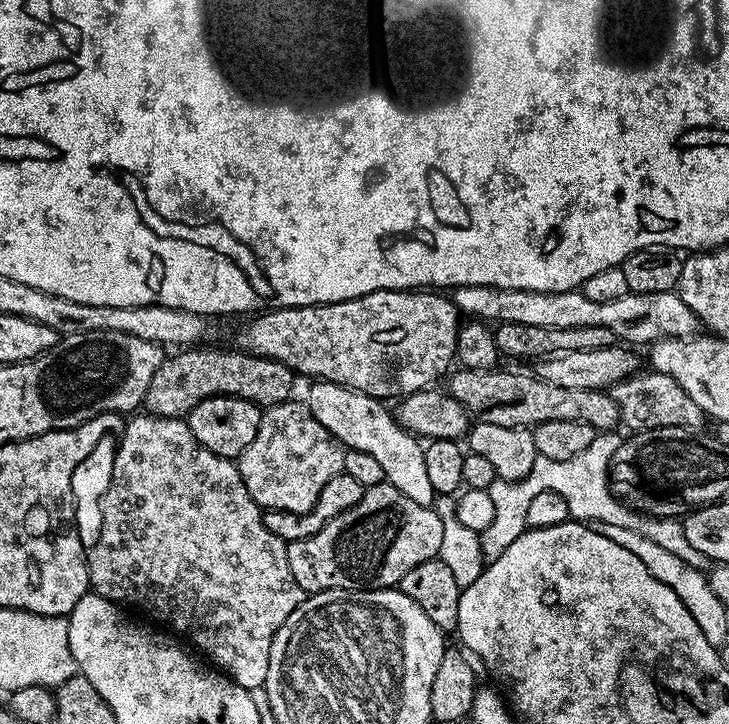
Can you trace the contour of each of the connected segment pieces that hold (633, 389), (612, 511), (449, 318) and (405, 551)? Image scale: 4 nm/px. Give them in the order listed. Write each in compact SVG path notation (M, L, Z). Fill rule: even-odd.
M642 370L637 374L618 381L610 389L610 395L620 410L620 420L629 433L649 432L659 428L691 428L703 429L706 423L704 411L670 378L670 374L662 374L651 370Z
M616 430L601 431L594 438L594 442L590 442L590 446L582 450L582 454L566 458L566 462L554 462L550 458L537 456L534 470L530 470L530 474L526 474L526 478L521 480L495 480L487 488L495 512L490 526L480 534L483 557L490 562L496 560L498 554L502 554L506 546L510 546L514 538L521 536L528 528L527 510L530 502L543 491L554 491L566 500L573 521L591 522L596 526L609 524L622 526L622 530L634 530L658 542L658 546L666 546L666 550L670 550L670 554L678 554L682 562L701 570L707 569L710 564L709 558L686 539L683 519L674 516L648 516L645 512L629 508L612 492L612 484L608 480L608 467L614 458L614 450L618 450L622 439L621 433L618 433Z
M393 290L371 292L337 304L264 310L249 320L252 321L236 336L235 347L239 351L282 362L301 377L328 380L388 402L391 396L403 398L412 392L425 391L453 367L462 313L451 298L439 291Z
M382 483L365 491L362 502L358 506L350 506L342 514L338 514L318 534L310 538L294 540L288 544L288 561L290 574L294 574L294 582L302 586L306 594L325 592L331 588L351 588L367 590L374 588L394 588L399 585L402 574L414 570L418 562L437 559L439 546L442 544L443 522L436 513L435 507L414 502L414 498L406 498L394 485Z

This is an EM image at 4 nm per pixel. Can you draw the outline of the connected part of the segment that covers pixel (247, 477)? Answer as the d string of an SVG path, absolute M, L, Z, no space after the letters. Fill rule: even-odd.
M289 398L261 411L258 434L238 457L238 467L250 498L261 509L302 514L318 502L322 486L344 471L344 453L340 441L314 418L307 403Z

